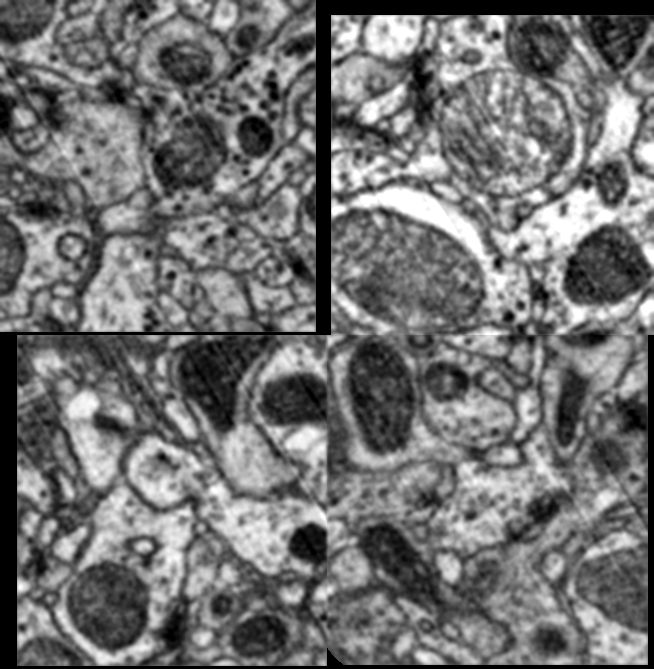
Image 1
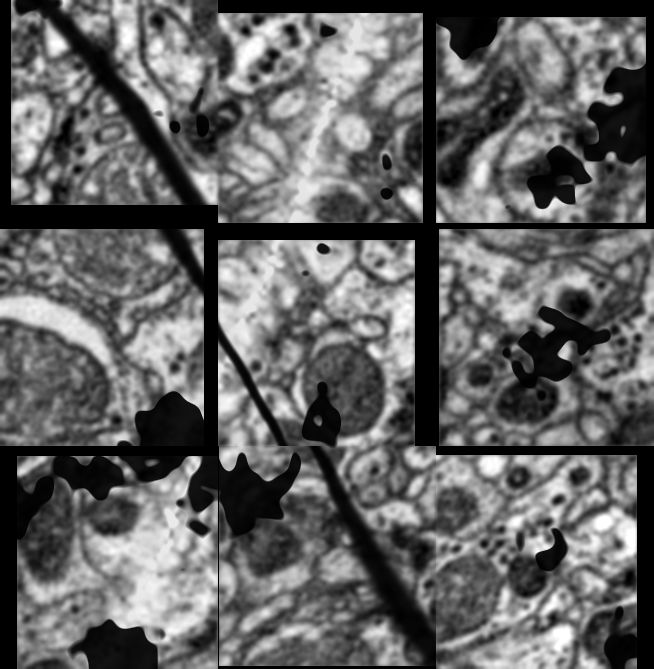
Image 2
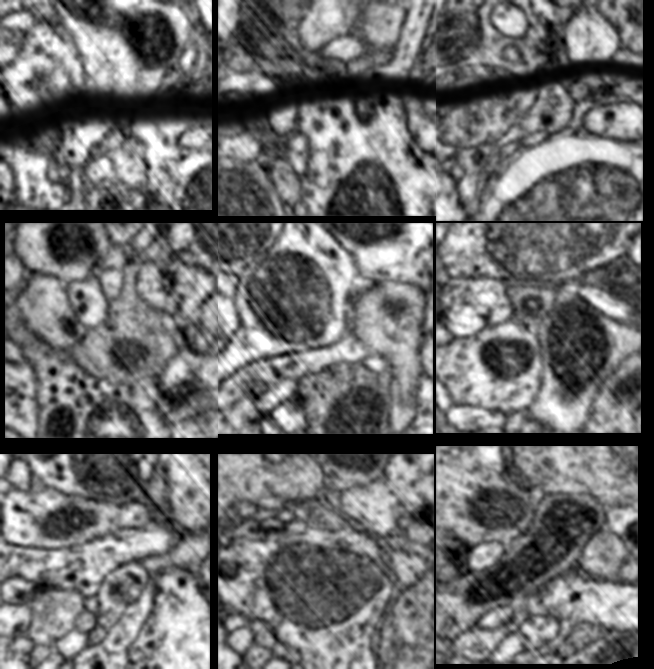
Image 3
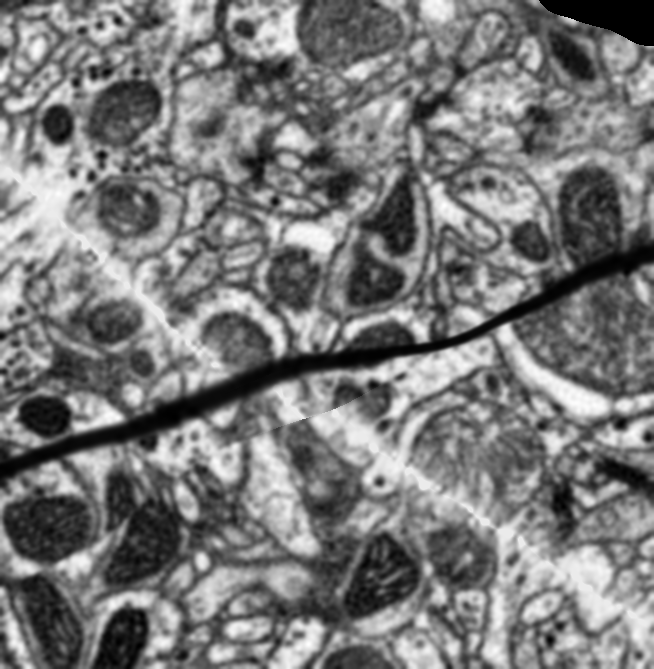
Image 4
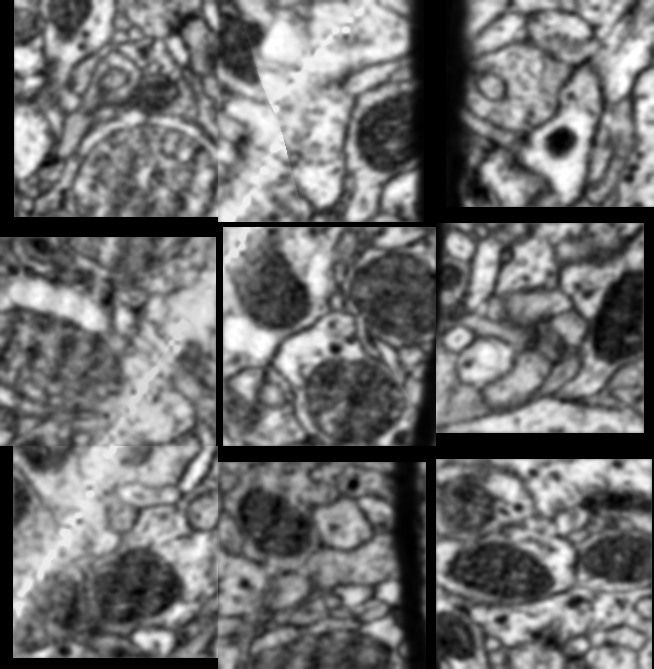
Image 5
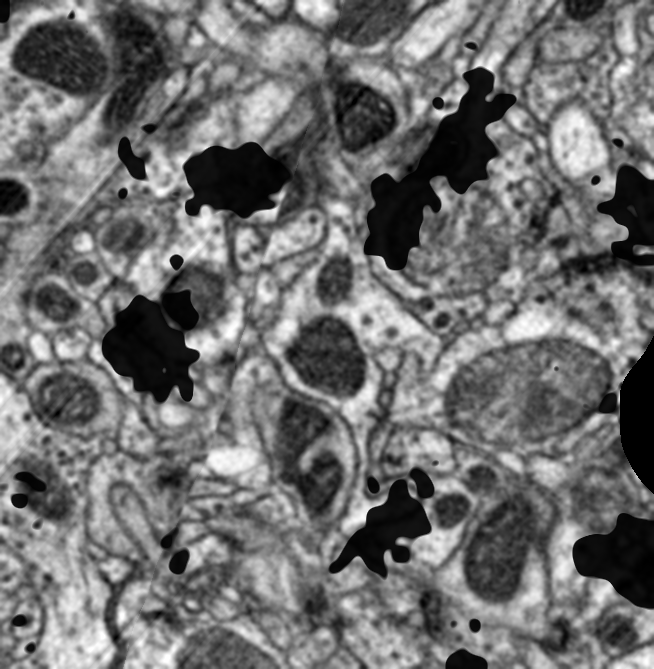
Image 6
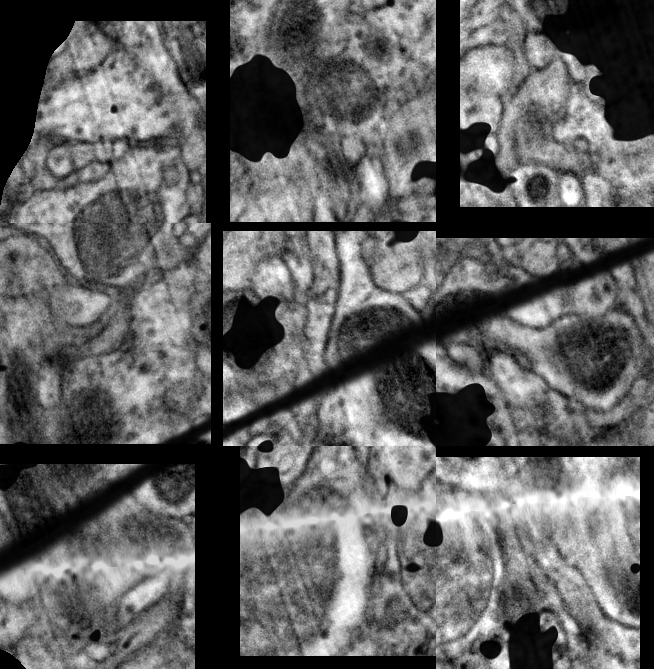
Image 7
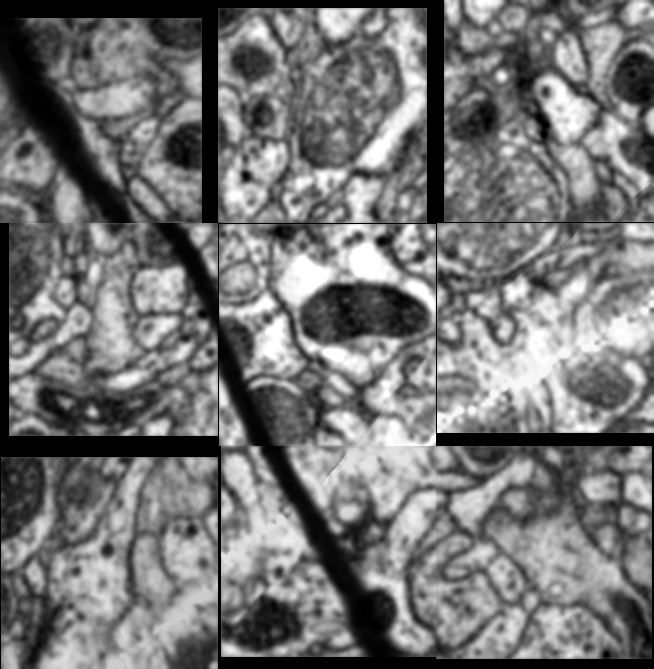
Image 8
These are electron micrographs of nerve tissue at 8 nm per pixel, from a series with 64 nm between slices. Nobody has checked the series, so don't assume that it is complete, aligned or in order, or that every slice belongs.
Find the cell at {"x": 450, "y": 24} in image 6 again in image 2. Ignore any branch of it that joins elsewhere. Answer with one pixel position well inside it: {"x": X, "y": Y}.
{"x": 180, "y": 70}

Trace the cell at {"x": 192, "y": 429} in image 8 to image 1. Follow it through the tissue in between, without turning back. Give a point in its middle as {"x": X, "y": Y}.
{"x": 75, "y": 30}

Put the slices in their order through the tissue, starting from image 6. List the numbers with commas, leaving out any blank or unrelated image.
6, 4, 1, 2, 3, 7, 5, 8

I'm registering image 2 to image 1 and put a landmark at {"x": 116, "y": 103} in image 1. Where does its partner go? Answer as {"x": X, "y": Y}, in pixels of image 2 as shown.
{"x": 392, "y": 546}

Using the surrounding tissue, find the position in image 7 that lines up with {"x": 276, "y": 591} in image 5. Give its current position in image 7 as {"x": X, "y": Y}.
{"x": 173, "y": 290}

